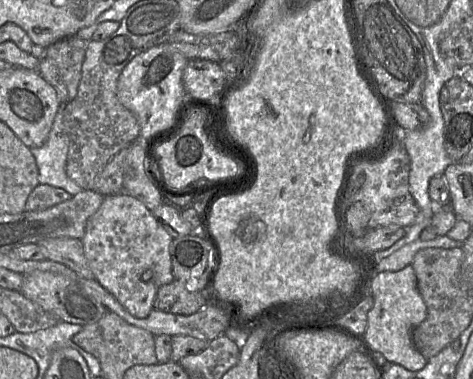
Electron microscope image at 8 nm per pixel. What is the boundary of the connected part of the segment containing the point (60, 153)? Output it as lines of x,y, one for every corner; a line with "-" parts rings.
61,104
45,143
40,147
30,148
30,151
38,167
39,182
61,188
74,196
83,189
66,174
69,138
63,115
64,105

